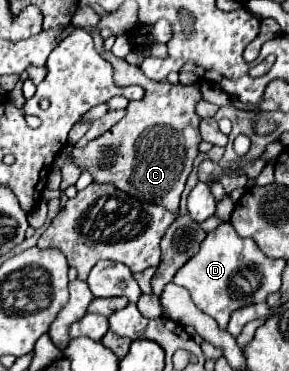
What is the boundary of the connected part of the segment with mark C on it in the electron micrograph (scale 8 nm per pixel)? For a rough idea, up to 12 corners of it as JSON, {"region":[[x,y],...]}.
{"region":[[101,50],[145,96],[85,146],[93,182],[177,212],[199,154],[199,86],[155,82]]}

